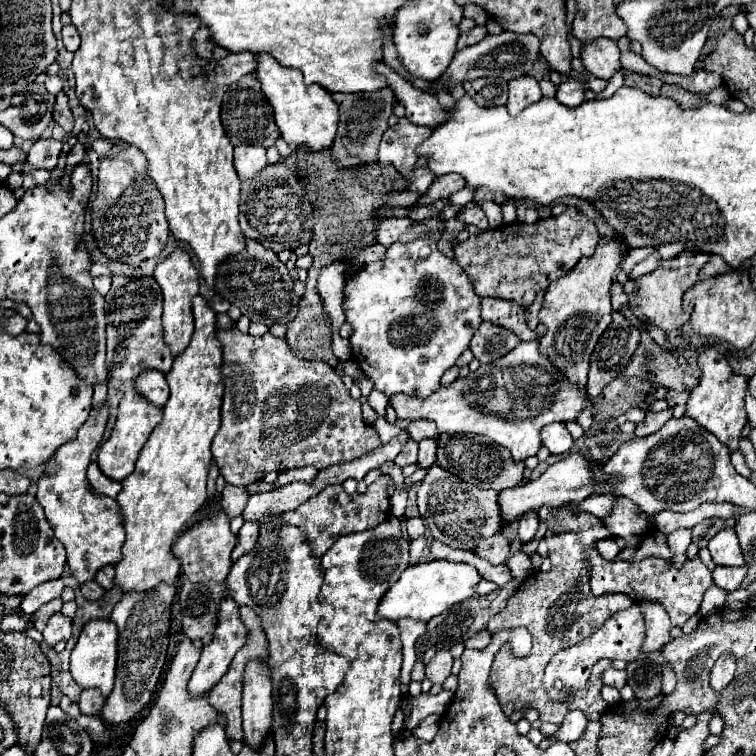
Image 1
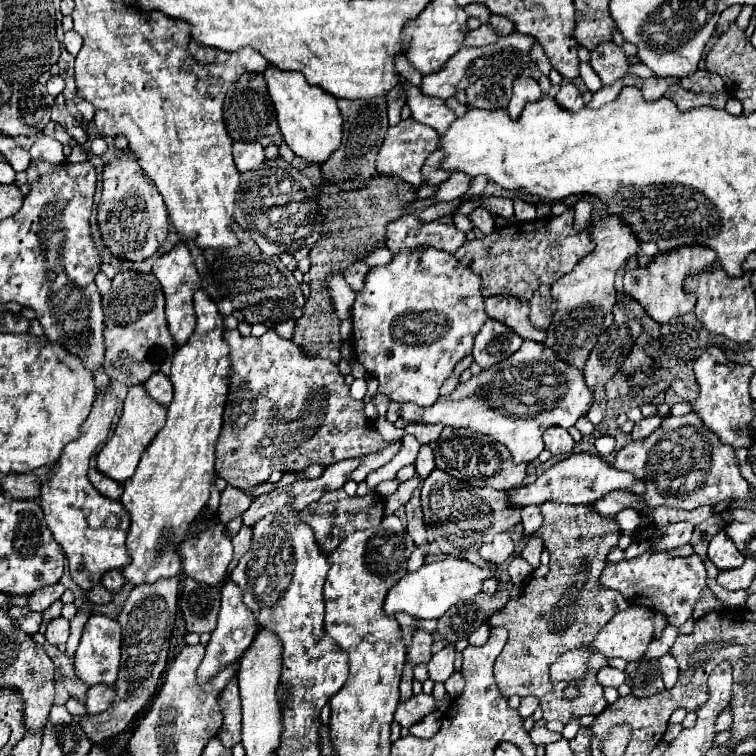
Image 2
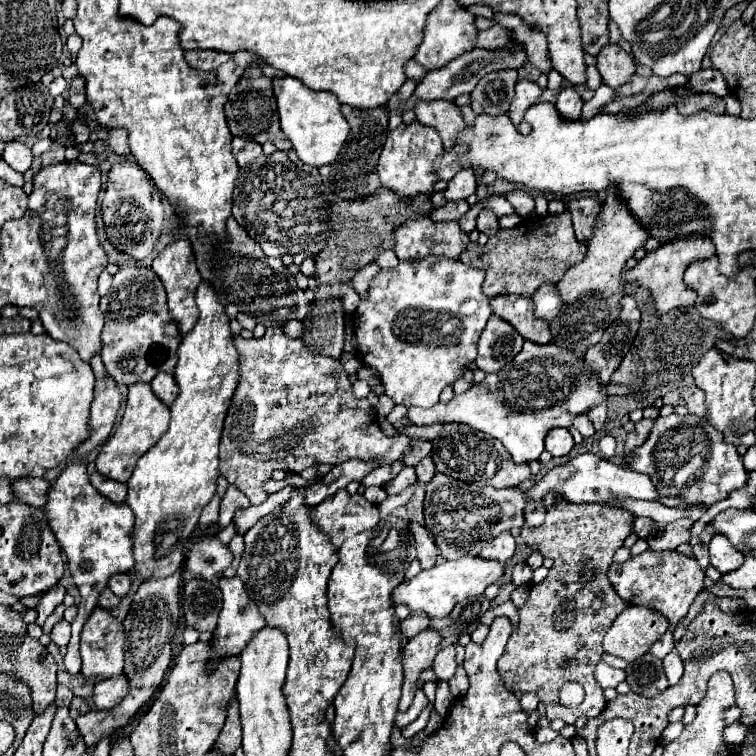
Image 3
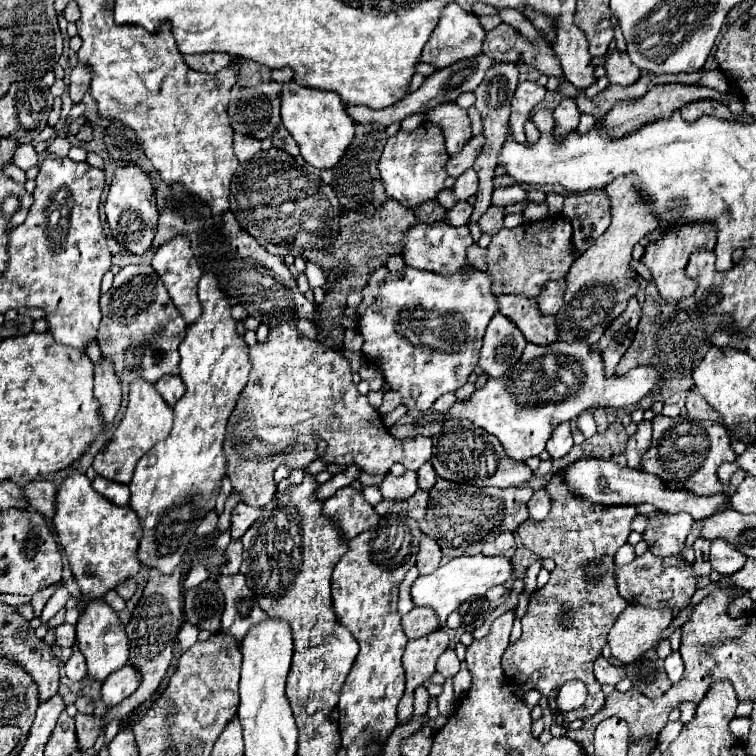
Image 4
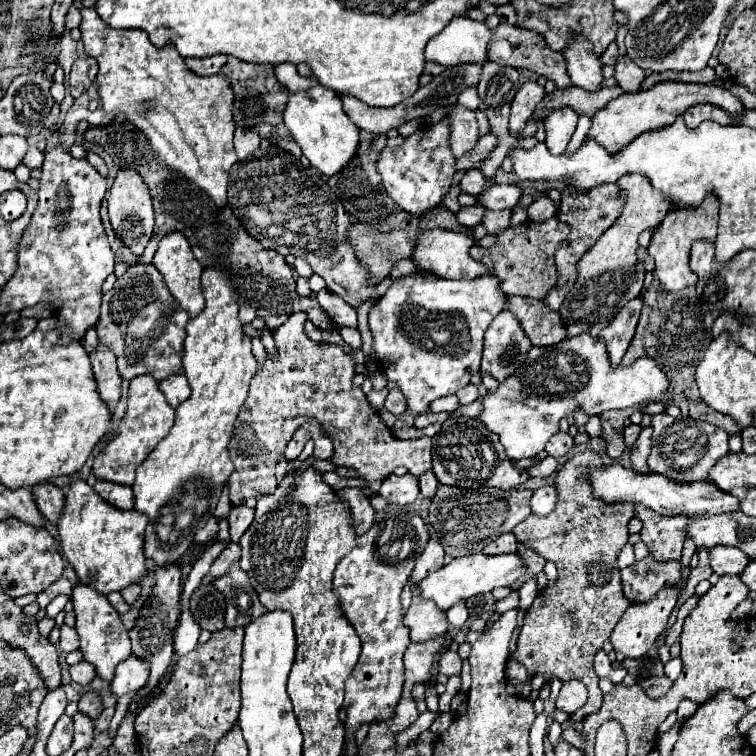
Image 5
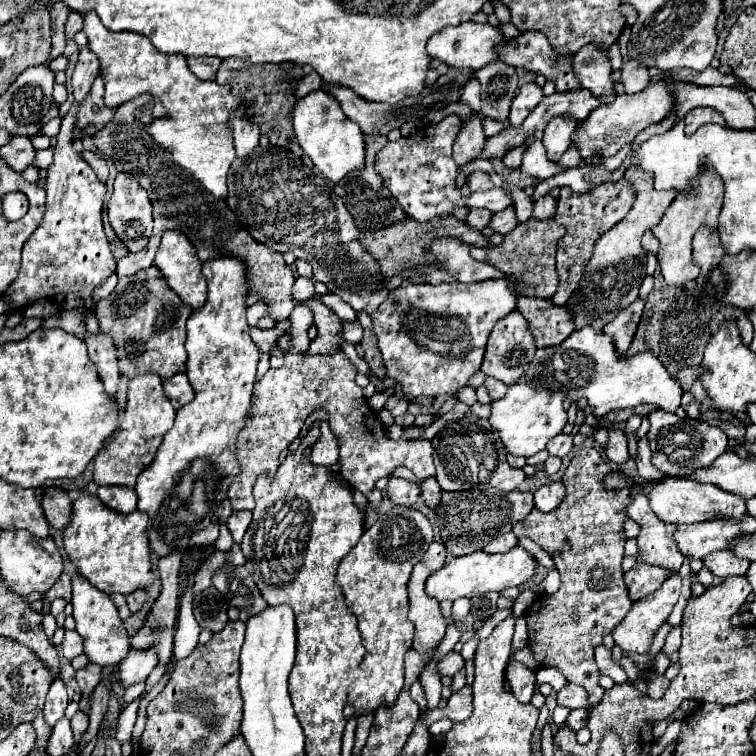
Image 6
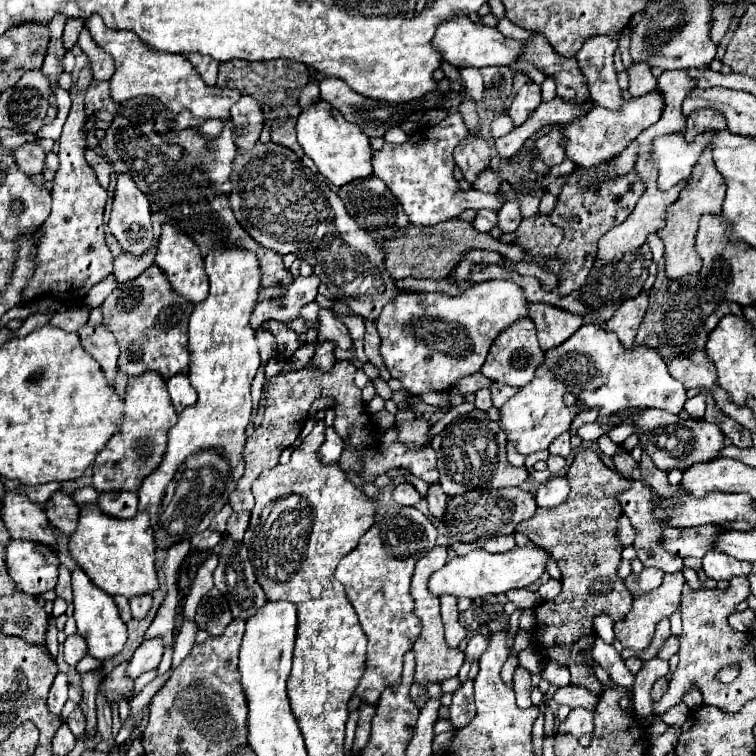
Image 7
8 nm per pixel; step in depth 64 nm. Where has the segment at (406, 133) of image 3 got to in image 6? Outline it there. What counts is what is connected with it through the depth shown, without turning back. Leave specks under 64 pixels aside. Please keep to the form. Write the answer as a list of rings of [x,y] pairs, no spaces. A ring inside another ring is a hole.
[[[454,114],[446,116],[436,126],[428,126],[418,130],[408,138],[400,138],[398,142],[388,142],[376,156],[374,168],[376,174],[384,180],[384,186],[392,192],[392,196],[402,204],[404,212],[412,216],[416,222],[428,222],[440,216],[450,216],[454,208],[468,206],[468,208],[485,208],[490,212],[500,212],[508,208],[510,196],[502,188],[472,192],[464,198],[456,190],[456,175],[458,166],[452,160],[452,144],[462,128],[462,120]]]

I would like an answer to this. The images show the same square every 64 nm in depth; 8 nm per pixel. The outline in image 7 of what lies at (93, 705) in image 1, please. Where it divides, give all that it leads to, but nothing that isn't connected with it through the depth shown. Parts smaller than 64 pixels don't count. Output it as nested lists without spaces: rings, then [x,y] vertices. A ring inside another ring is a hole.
[[[150,638],[142,642],[128,664],[128,676],[138,678],[140,674],[156,668],[162,660],[162,654],[164,654],[164,642],[160,638]]]

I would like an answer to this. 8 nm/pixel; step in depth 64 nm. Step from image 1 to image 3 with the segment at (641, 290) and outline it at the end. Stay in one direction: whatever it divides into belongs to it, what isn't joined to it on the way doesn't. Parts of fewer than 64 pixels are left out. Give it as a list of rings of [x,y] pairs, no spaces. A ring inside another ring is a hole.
[[[682,236],[682,238],[674,238],[670,242],[660,244],[656,250],[646,252],[646,256],[638,262],[636,268],[628,270],[624,274],[626,282],[632,286],[646,286],[654,300],[656,300],[656,312],[658,316],[662,316],[664,312],[676,308],[676,306],[693,306],[697,299],[697,294],[692,288],[688,288],[682,280],[686,268],[690,266],[692,260],[696,258],[710,258],[714,254],[714,244],[710,238],[706,236]]]

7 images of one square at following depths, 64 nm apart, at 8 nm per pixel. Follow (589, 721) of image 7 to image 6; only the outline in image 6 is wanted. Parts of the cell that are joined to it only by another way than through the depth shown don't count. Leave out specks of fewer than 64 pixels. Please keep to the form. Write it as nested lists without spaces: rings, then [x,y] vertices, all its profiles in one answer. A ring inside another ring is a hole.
[[[580,708],[580,710],[572,710],[572,712],[568,714],[568,718],[566,718],[564,724],[566,724],[570,730],[578,732],[580,728],[586,728],[586,720],[588,720],[588,712],[586,712],[584,708]]]

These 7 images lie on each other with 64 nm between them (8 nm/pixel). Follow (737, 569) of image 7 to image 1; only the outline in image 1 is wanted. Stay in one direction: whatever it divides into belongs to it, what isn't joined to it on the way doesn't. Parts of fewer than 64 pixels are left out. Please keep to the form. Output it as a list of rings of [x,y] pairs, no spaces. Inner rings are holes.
[[[732,528],[720,530],[708,542],[708,550],[710,550],[712,560],[716,562],[716,566],[742,566],[744,564],[742,550],[738,546],[736,534],[732,532]]]

